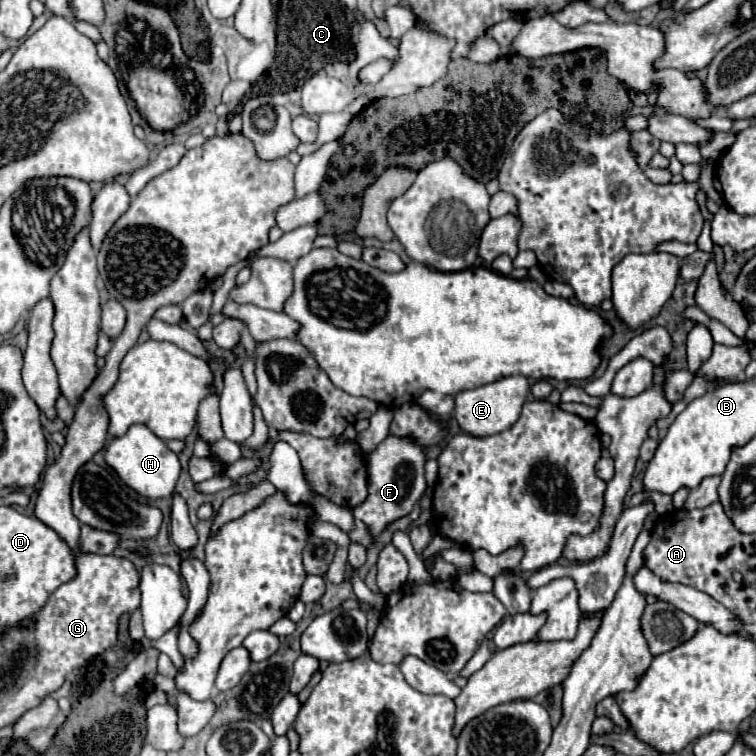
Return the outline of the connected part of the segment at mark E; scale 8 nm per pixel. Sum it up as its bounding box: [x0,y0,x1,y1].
[453,376,529,436]

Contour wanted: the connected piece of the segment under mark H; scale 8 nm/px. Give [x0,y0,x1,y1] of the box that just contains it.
[105,424,181,500]

